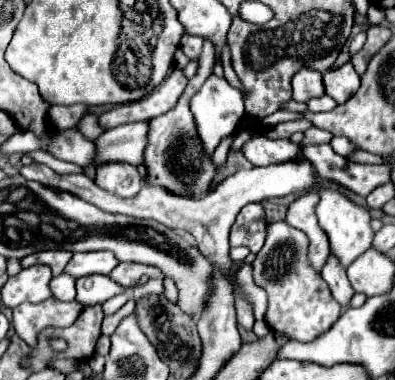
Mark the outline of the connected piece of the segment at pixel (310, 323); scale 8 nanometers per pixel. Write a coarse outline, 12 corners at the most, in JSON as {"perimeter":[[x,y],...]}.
{"perimeter":[[267,226],[251,266],[265,322],[313,342],[341,314],[307,262],[307,236]]}

